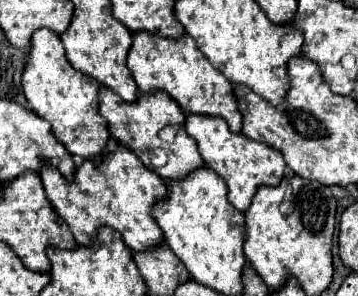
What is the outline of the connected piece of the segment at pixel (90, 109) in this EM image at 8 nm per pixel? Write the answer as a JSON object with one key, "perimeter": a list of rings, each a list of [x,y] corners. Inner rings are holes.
{"perimeter":[[[39,29],[33,33],[21,83],[23,83],[23,95],[29,101],[29,107],[51,123],[53,133],[69,153],[85,159],[87,157],[97,159],[101,155],[101,151],[107,145],[109,131],[107,131],[107,121],[101,115],[97,115],[99,83],[97,79],[87,77],[85,73],[69,65],[61,39],[51,29]]]}

